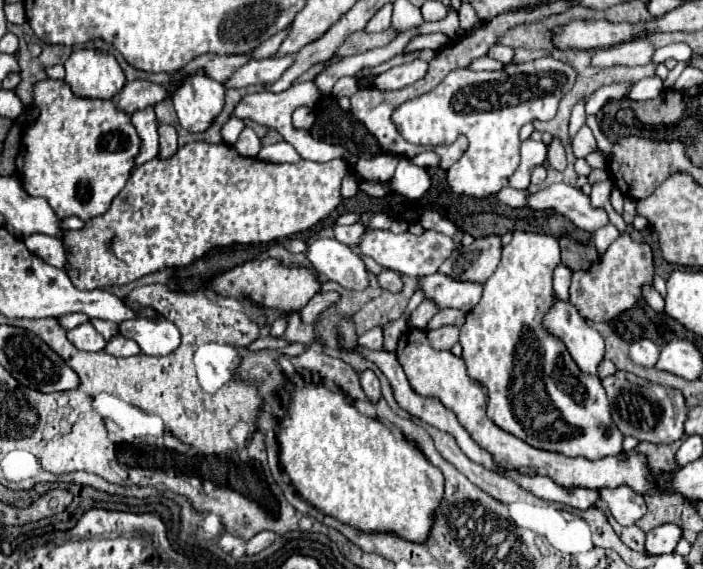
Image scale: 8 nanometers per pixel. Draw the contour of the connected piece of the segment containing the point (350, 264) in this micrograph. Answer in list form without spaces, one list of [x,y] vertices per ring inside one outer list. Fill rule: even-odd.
[[[320,238],[308,246],[306,256],[324,278],[348,290],[368,288],[368,268],[354,248],[334,238]]]

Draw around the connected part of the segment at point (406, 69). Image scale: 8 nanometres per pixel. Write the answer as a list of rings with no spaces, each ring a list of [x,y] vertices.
[[[416,58],[416,60],[408,62],[408,64],[400,64],[396,68],[390,68],[388,72],[378,74],[372,80],[358,78],[358,86],[360,88],[374,86],[378,90],[398,90],[398,88],[404,88],[404,86],[414,84],[416,80],[424,78],[426,76],[426,70],[428,70],[428,62]]]

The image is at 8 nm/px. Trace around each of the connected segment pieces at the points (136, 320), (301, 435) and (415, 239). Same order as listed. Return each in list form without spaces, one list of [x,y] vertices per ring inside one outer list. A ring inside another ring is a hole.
[[[128,302],[126,306],[134,310],[134,318],[118,324],[118,332],[124,338],[134,340],[142,348],[142,352],[150,356],[164,356],[178,348],[180,344],[178,328],[162,314],[158,314],[158,310]]]
[[[304,378],[304,384],[296,384],[290,382],[284,390],[282,390],[282,406],[284,406],[284,416],[280,418],[280,430],[278,430],[278,444],[280,444],[280,462],[292,482],[292,486],[296,488],[296,492],[310,502],[312,506],[316,506],[320,512],[350,524],[362,532],[396,532],[398,536],[410,540],[410,542],[424,542],[428,538],[430,526],[432,526],[432,512],[438,506],[442,494],[444,494],[444,476],[442,472],[418,450],[414,448],[406,438],[396,438],[392,434],[390,428],[386,428],[382,422],[378,422],[378,418],[372,416],[364,416],[356,410],[354,402],[340,390],[340,388],[330,388],[326,382],[318,382],[318,378]]]
[[[366,228],[366,234],[362,236],[362,242],[358,244],[358,252],[364,256],[374,258],[378,264],[400,272],[400,274],[408,274],[408,276],[428,276],[438,272],[440,264],[456,250],[456,244],[452,242],[450,236],[444,236],[440,232],[432,232],[426,230],[422,236],[414,236],[410,232],[404,234],[392,234],[390,230],[376,230],[376,228]]]

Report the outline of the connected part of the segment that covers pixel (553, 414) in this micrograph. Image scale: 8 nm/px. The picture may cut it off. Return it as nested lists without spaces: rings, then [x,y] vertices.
[[[514,232],[512,242],[502,250],[496,272],[484,282],[482,300],[466,314],[466,322],[460,328],[462,360],[468,368],[468,376],[488,388],[488,418],[504,432],[514,434],[534,448],[562,452],[566,456],[584,456],[590,460],[616,456],[622,452],[622,432],[610,418],[610,406],[600,378],[582,374],[582,370],[574,366],[566,346],[542,328],[542,316],[554,300],[552,270],[558,264],[560,246],[556,236]]]

